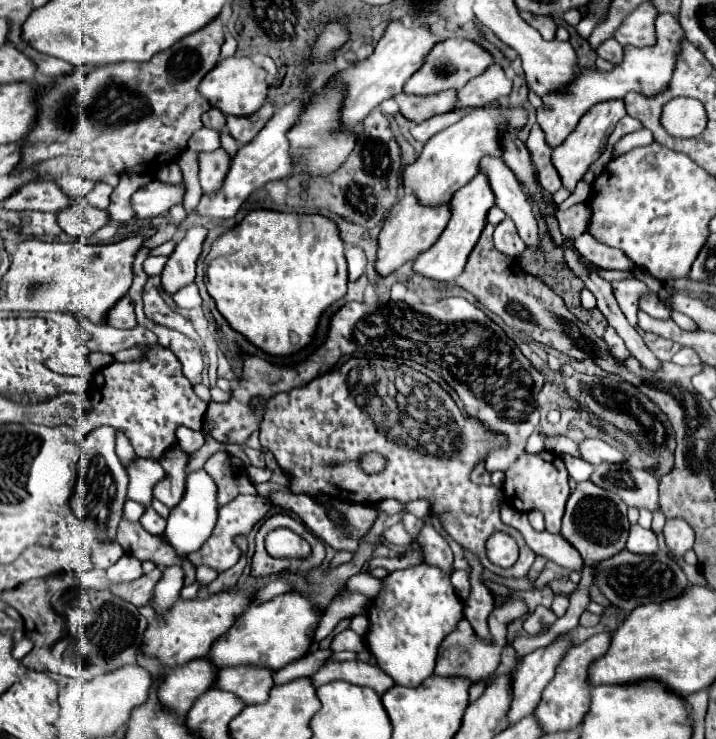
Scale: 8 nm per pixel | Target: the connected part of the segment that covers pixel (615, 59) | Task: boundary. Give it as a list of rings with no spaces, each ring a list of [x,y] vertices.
[[[606,39],[600,49],[598,49],[598,55],[606,61],[610,61],[612,65],[620,65],[624,61],[624,49],[620,47],[620,43],[616,43],[614,39]]]

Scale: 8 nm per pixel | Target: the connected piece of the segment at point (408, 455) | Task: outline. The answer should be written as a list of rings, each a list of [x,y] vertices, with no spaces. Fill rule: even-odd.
[[[348,359],[344,365],[316,377],[312,383],[304,387],[270,397],[264,403],[264,413],[260,421],[260,443],[262,449],[274,455],[282,473],[288,475],[292,493],[326,493],[332,499],[370,503],[370,505],[380,503],[384,499],[396,499],[400,503],[408,503],[426,497],[432,501],[432,517],[438,517],[442,521],[442,527],[448,531],[448,535],[454,541],[458,541],[462,547],[470,549],[488,571],[504,577],[524,577],[534,563],[536,555],[524,543],[522,535],[500,521],[500,491],[496,487],[474,485],[470,481],[470,471],[474,463],[482,461],[488,451],[504,447],[506,445],[504,437],[492,435],[490,431],[480,427],[476,419],[466,417],[450,399],[449,393],[438,383],[430,381],[428,377],[420,375],[418,371],[406,365],[384,361],[378,367],[378,361],[368,363],[366,359]],[[368,451],[378,451],[388,459],[388,465],[382,473],[366,475],[360,471],[358,459]],[[494,531],[508,533],[518,543],[520,557],[508,569],[500,569],[498,565],[490,563],[490,559],[486,557],[484,543]]]

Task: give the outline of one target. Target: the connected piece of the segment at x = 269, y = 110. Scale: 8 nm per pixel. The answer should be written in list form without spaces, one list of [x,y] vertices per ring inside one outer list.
[[[266,103],[260,111],[256,111],[256,115],[250,115],[250,117],[234,117],[234,115],[226,115],[226,131],[240,143],[250,143],[258,133],[260,129],[268,123],[268,119],[272,117],[274,113],[274,107],[272,103]]]

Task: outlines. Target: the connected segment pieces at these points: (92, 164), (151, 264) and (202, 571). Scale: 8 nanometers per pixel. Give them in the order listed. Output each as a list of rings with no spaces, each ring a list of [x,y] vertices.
[[[216,17],[204,29],[180,39],[172,49],[158,53],[146,63],[112,63],[96,67],[84,79],[76,75],[60,77],[42,91],[40,95],[40,115],[34,131],[26,137],[22,161],[16,169],[30,167],[44,159],[52,159],[58,155],[78,157],[78,165],[70,171],[82,175],[86,179],[98,181],[104,175],[126,175],[126,173],[140,173],[140,175],[154,175],[162,165],[174,161],[186,147],[188,139],[194,131],[202,127],[202,113],[210,109],[208,99],[204,99],[198,91],[200,81],[216,63],[220,61],[220,47],[224,43],[224,23],[222,17]]]
[[[148,257],[146,261],[144,261],[144,269],[146,269],[146,273],[152,277],[152,275],[160,275],[162,273],[162,269],[164,269],[164,265],[166,265],[166,257]]]
[[[200,565],[198,569],[196,569],[196,577],[198,577],[198,583],[202,585],[202,589],[200,589],[200,593],[198,593],[198,597],[208,597],[208,591],[206,591],[206,587],[208,587],[208,583],[212,581],[212,579],[216,579],[216,571],[214,569],[210,569],[210,567],[206,567],[206,565]]]

